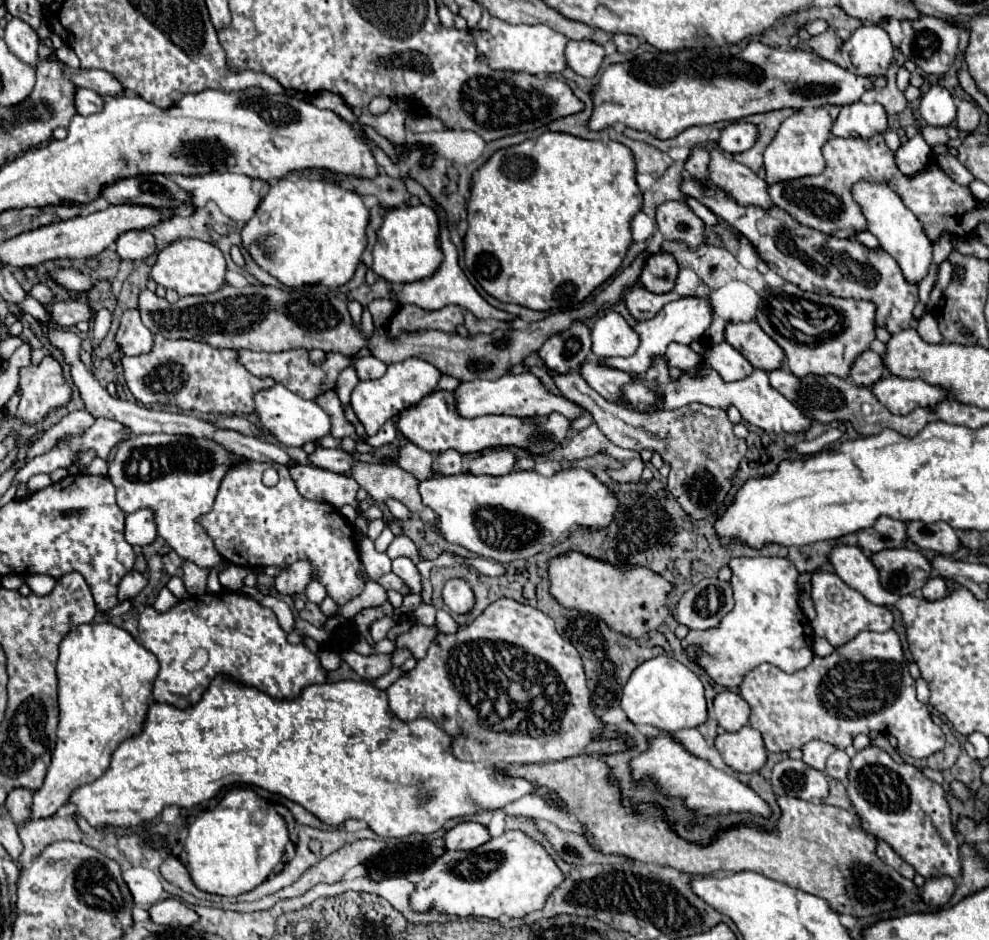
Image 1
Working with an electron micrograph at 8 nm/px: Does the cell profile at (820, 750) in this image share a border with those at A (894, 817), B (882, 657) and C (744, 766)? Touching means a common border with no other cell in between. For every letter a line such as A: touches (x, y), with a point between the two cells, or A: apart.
A: apart
B: touches (822, 740)
C: apart

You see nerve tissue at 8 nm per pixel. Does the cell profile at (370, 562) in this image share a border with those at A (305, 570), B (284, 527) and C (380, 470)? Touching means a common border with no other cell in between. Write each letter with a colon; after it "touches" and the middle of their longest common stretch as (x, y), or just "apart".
A: apart
B: touches (358, 550)
C: apart

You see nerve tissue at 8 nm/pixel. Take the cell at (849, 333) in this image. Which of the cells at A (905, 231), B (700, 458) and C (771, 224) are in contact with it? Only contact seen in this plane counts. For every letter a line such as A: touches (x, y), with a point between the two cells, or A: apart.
A: apart
B: apart
C: touches (839, 297)

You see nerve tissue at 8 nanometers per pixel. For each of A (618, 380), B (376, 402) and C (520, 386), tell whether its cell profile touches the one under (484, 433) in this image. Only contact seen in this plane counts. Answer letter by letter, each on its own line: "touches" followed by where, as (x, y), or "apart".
A: apart
B: touches (415, 404)
C: touches (505, 413)

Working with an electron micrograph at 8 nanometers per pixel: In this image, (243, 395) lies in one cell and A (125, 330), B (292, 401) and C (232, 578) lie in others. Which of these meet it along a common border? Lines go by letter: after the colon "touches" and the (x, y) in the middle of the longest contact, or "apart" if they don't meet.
A: touches (142, 353)
B: touches (257, 393)
C: apart

